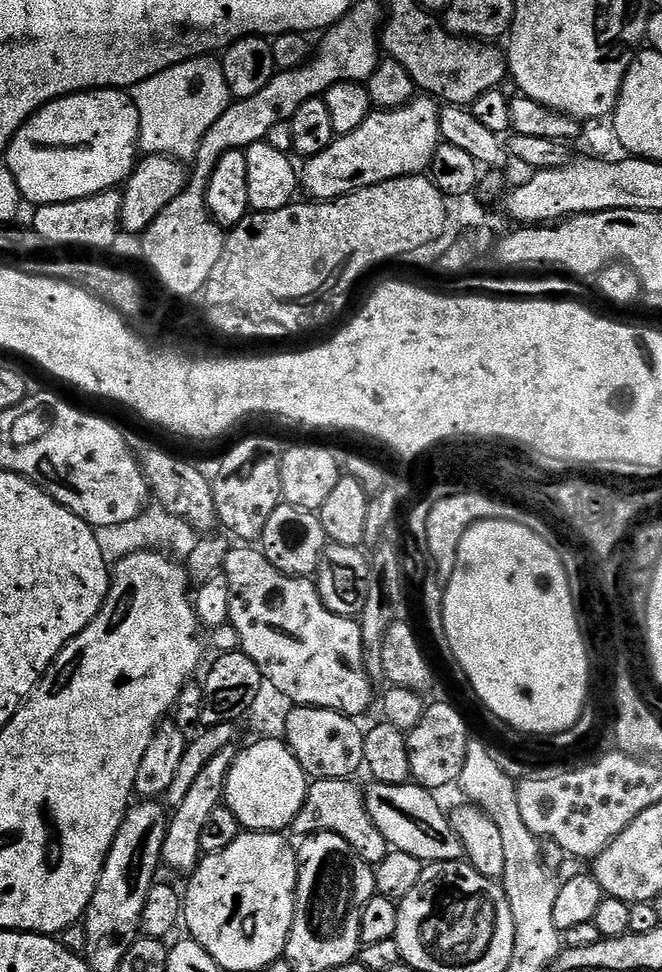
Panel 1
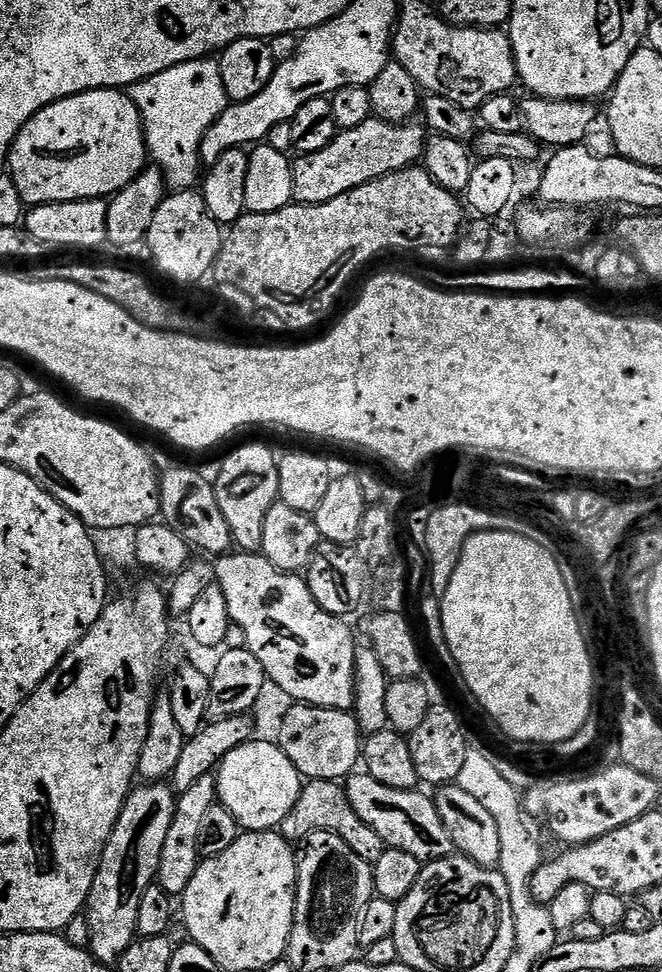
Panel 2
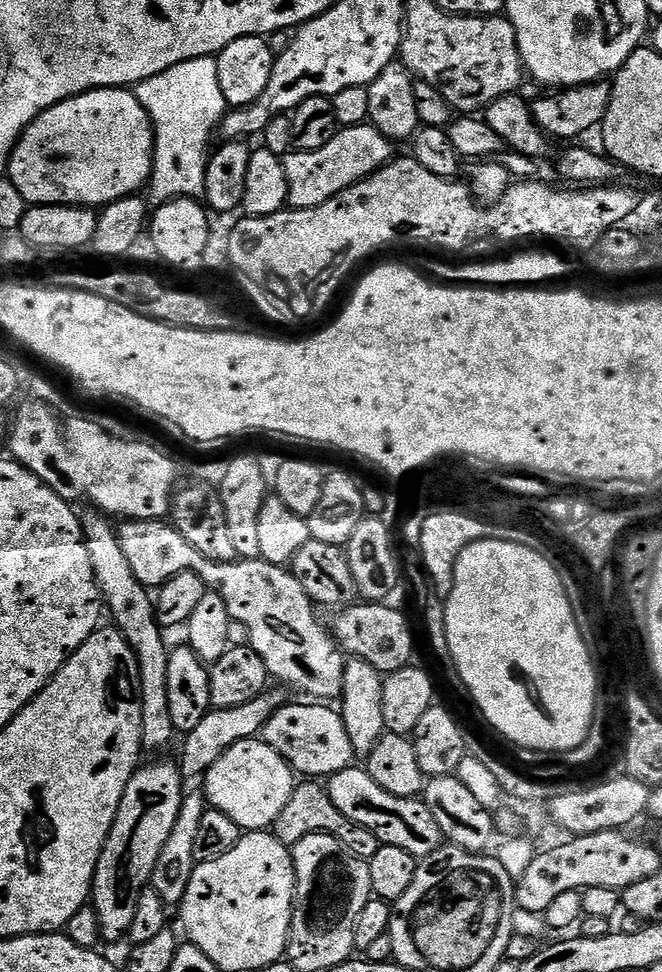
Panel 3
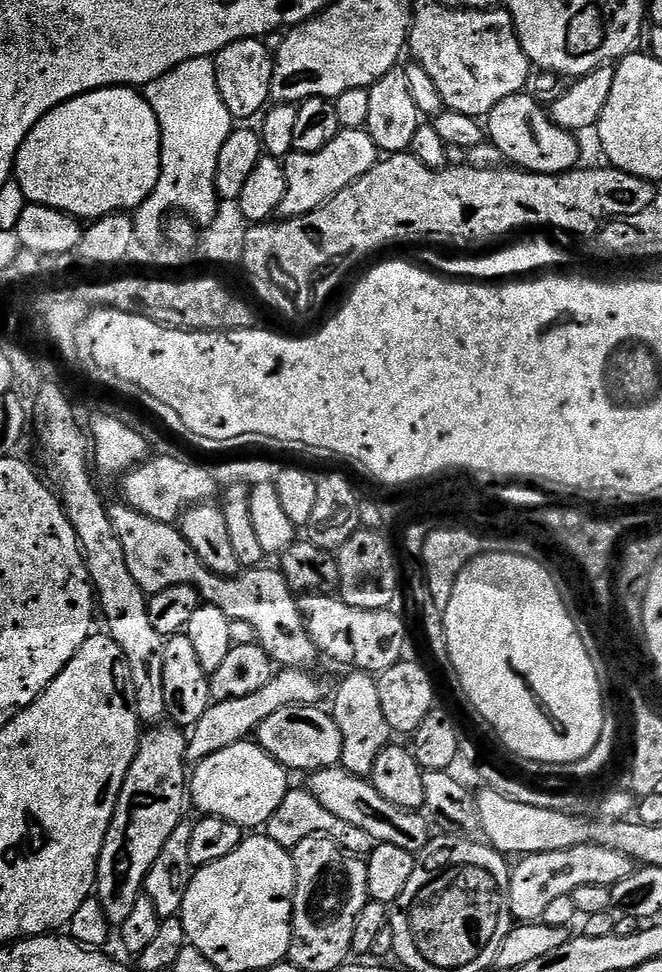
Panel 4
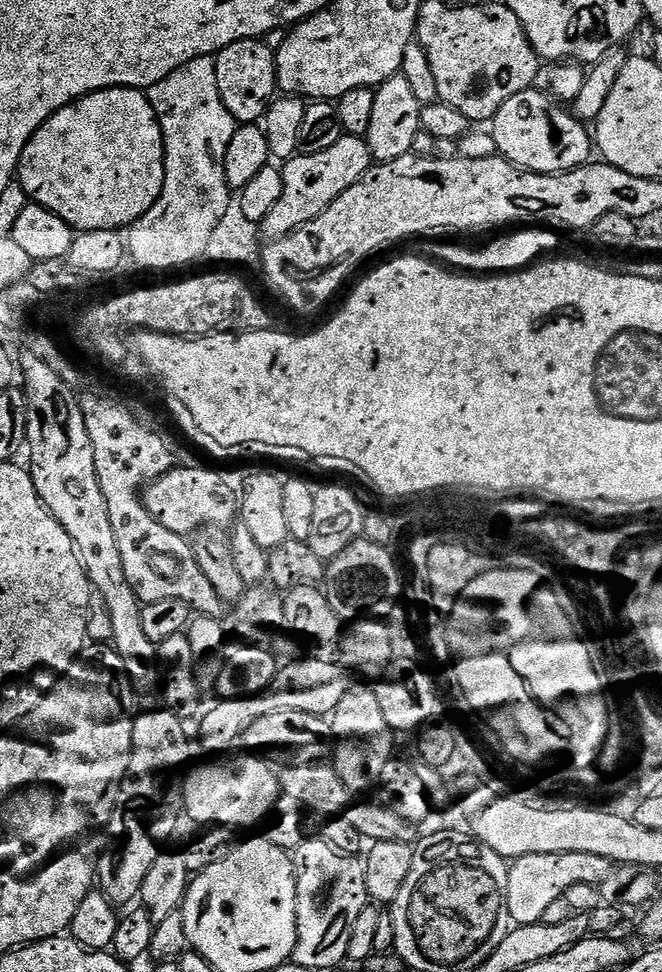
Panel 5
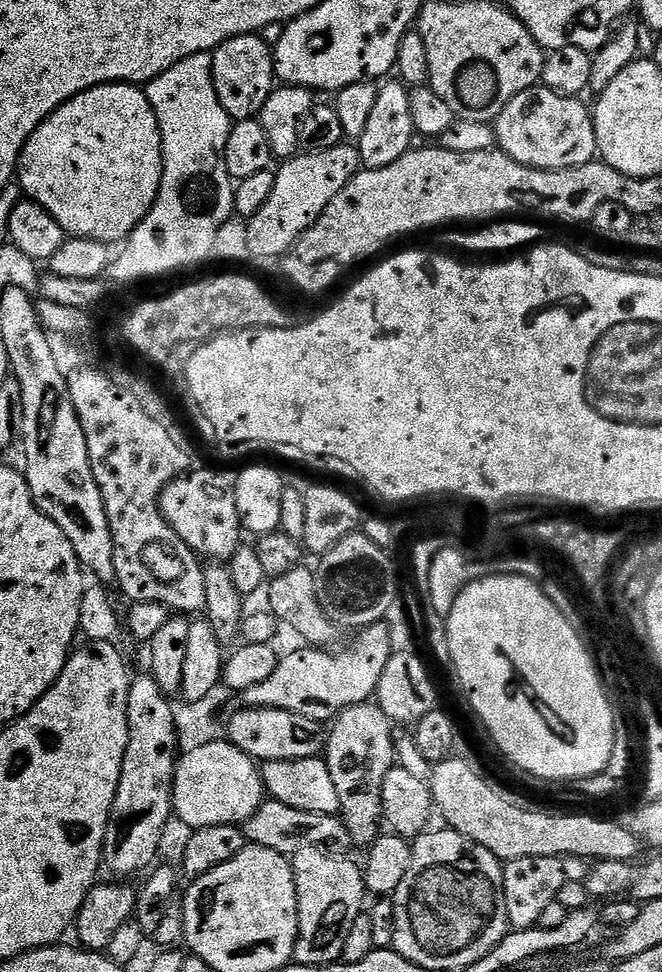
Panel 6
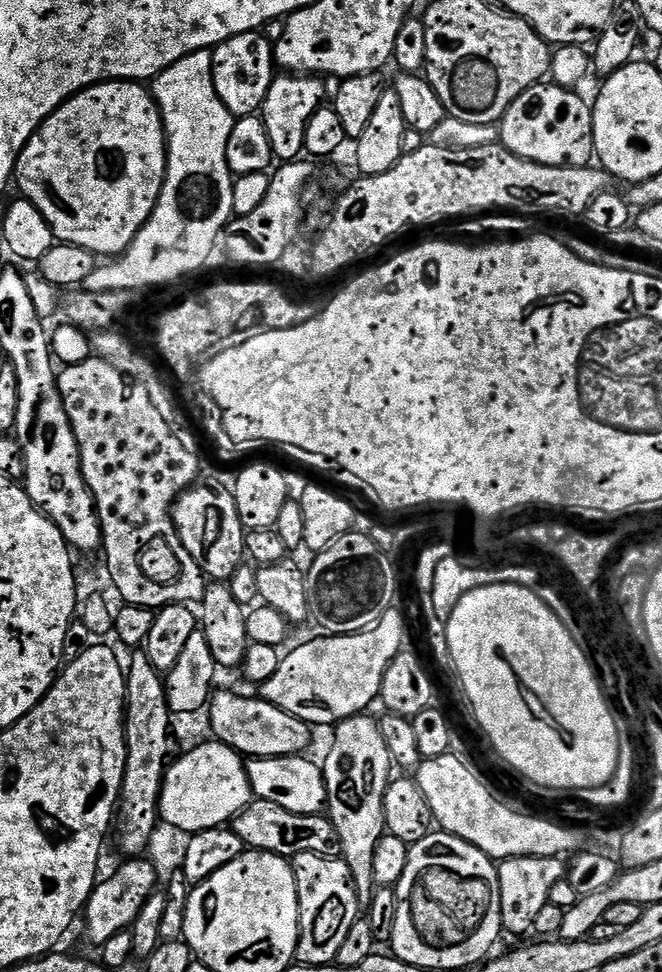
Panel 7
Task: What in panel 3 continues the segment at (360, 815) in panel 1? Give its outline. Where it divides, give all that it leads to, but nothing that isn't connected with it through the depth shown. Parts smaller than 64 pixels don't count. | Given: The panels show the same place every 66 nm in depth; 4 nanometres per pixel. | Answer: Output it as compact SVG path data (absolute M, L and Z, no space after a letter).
M312 778L297 783L296 788L290 794L290 802L286 802L282 814L278 814L270 831L278 838L278 842L289 846L302 842L302 838L306 838L306 834L325 832L338 838L338 842L342 842L342 846L353 852L358 859L367 861L372 860L374 854L378 854L382 843L381 837L375 836L370 830L366 830L354 822L350 822L350 818L346 818L346 814L342 814L342 810L338 810L338 806L334 806L334 802L330 802L327 787Z

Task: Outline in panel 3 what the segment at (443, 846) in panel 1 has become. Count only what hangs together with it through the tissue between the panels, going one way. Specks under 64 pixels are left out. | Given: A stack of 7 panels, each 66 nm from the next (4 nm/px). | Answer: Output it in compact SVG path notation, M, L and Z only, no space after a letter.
M349 766L338 774L327 777L326 787L330 794L330 802L350 818L358 826L370 830L375 836L387 837L388 827L392 824L390 842L398 846L398 850L406 850L411 856L423 858L434 854L444 843L442 830L438 830L438 822L434 822L434 814L425 806L420 798L394 798L394 794L386 794L374 778L363 767Z

